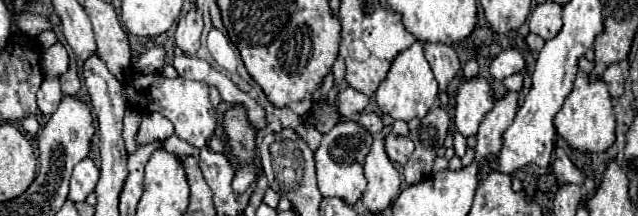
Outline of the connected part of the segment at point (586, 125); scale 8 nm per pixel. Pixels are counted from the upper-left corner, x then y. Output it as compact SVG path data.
M582 57L579 60L579 70L573 82L571 94L565 98L563 108L555 116L557 134L575 150L579 152L605 152L615 142L615 114L613 114L613 100L609 94L607 84L597 78L591 80L589 73L594 63Z

